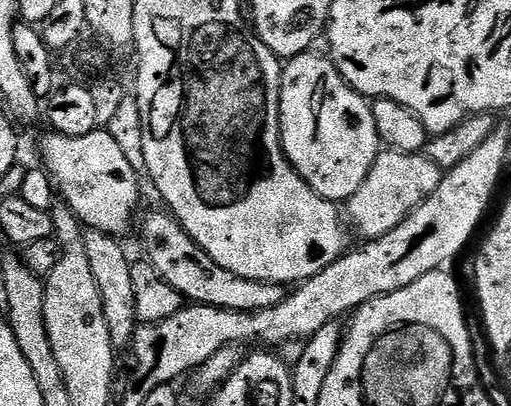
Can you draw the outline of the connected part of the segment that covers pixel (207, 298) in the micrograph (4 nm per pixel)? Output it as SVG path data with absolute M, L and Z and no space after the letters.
M168 210L153 211L145 220L142 221L141 227L141 247L145 250L144 258L153 268L163 277L165 283L174 287L180 292L182 298L190 304L200 305L202 307L222 307L232 311L262 311L271 309L285 300L287 291L282 284L264 283L263 281L251 281L231 273L231 269L223 269L208 253L194 241L191 236L181 228L178 219L173 218Z

